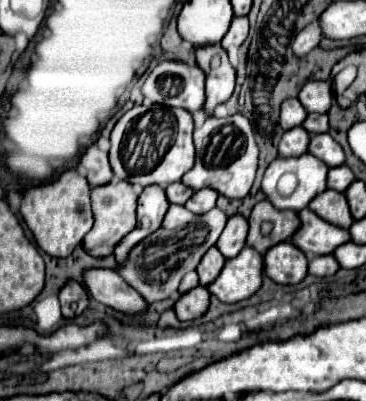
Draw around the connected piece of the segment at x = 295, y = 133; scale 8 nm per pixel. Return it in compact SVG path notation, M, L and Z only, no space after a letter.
M300 126L300 128L292 128L284 132L278 150L280 150L280 156L284 158L302 156L308 152L308 144L310 144L310 134Z

